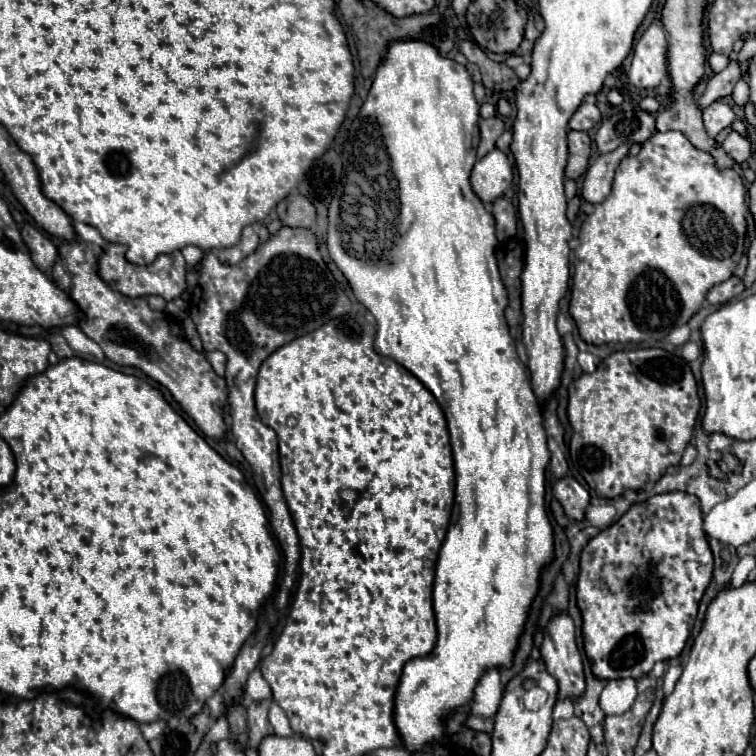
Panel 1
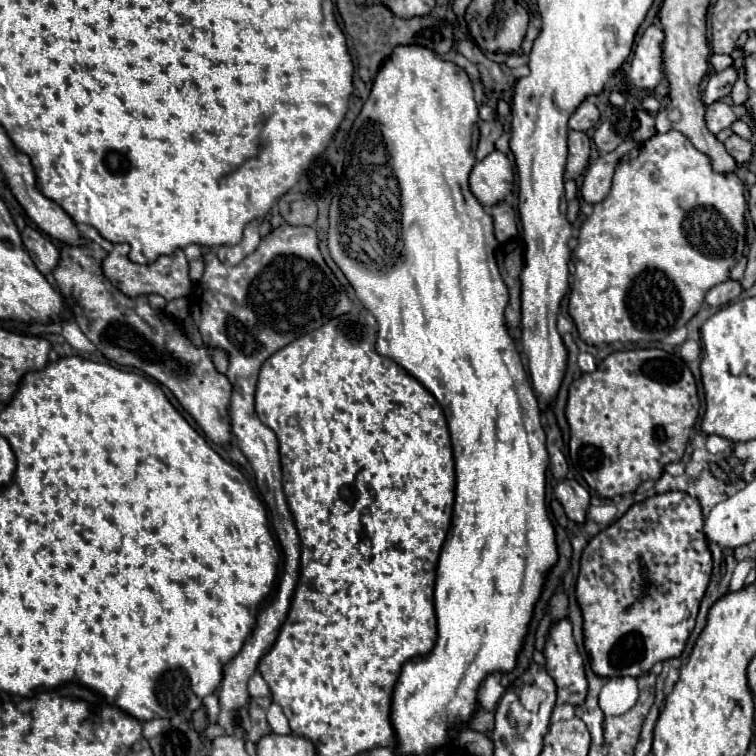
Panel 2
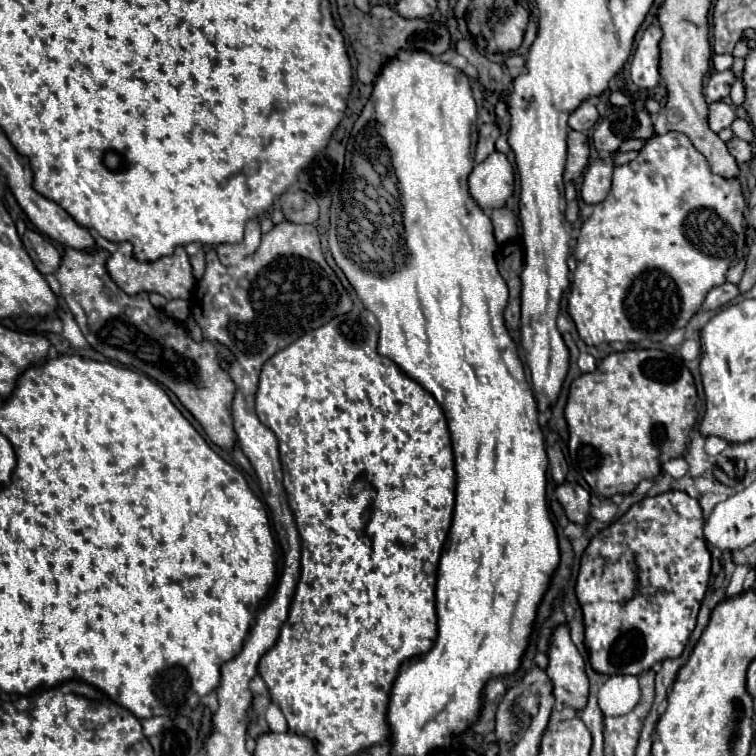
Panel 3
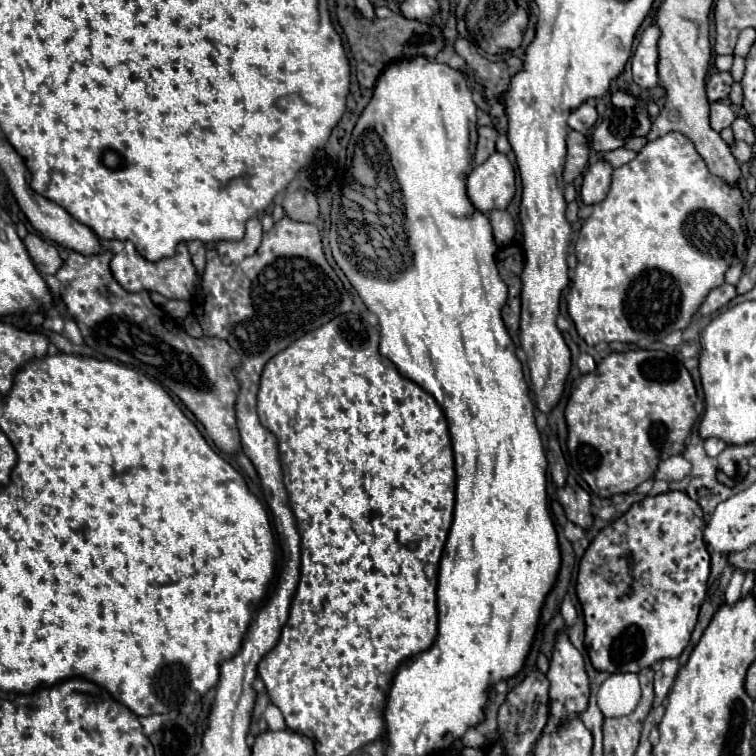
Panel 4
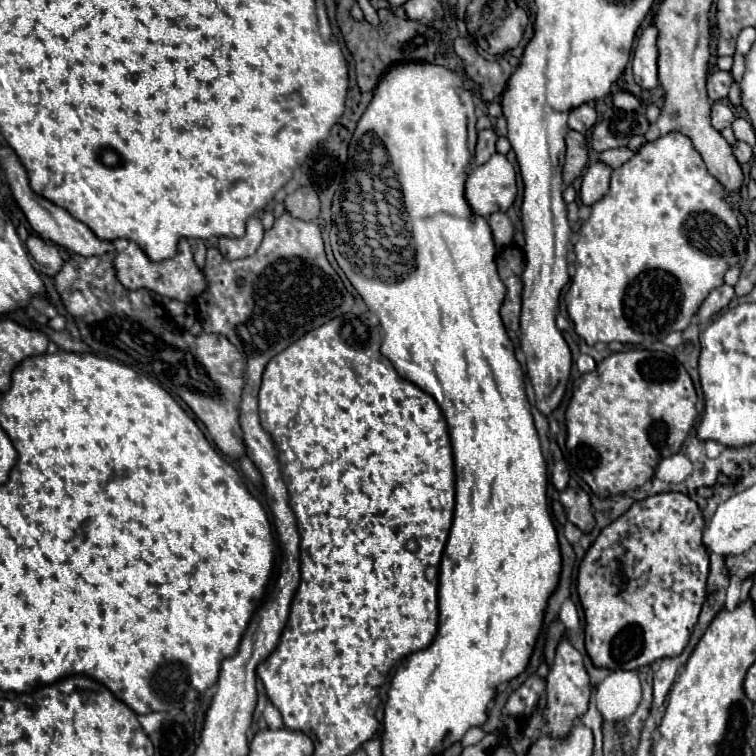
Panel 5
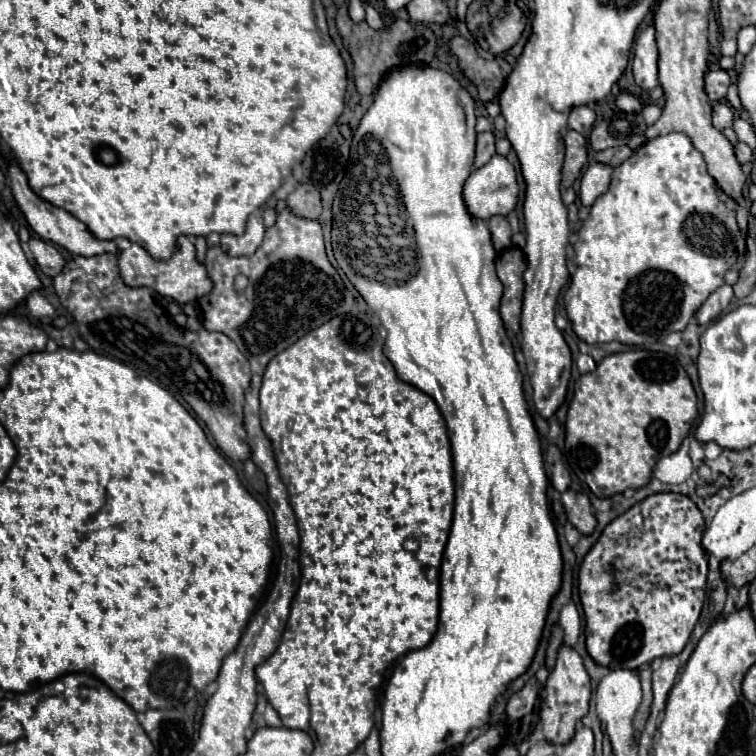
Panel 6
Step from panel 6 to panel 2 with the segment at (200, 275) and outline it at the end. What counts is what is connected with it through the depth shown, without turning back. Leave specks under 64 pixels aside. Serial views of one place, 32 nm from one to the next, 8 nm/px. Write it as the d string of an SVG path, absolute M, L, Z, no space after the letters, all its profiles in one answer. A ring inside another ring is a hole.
M114 244L112 252L102 260L102 272L112 282L112 286L116 286L120 292L132 298L140 294L160 294L166 300L174 300L174 298L184 298L192 286L188 278L188 262L182 250L176 250L170 256L160 256L152 264L138 266L128 260L128 244Z

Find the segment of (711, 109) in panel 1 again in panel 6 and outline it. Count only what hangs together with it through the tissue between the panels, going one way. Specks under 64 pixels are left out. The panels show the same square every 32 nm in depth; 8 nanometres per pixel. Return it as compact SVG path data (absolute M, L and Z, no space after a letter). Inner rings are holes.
M716 102L712 106L712 124L718 128L718 130L724 130L728 126L732 126L734 122L734 112L732 108L726 104L726 102Z

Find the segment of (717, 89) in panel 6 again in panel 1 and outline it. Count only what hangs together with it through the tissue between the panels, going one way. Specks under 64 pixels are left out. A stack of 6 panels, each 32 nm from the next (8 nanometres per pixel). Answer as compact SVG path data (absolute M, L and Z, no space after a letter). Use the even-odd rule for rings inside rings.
M732 60L722 72L712 74L712 78L708 80L708 88L706 88L704 96L698 100L698 106L706 108L706 106L710 106L712 102L716 102L724 96L730 96L736 82L740 80L740 74L742 74L742 70L740 70L738 60Z

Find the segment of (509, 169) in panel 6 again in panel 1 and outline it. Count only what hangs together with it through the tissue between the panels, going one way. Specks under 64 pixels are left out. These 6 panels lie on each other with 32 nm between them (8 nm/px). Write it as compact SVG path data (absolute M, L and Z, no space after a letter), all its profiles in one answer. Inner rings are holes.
M494 148L474 164L470 182L474 192L480 196L480 200L488 204L500 198L508 190L508 186L512 184L512 178L514 178L514 172L506 154Z

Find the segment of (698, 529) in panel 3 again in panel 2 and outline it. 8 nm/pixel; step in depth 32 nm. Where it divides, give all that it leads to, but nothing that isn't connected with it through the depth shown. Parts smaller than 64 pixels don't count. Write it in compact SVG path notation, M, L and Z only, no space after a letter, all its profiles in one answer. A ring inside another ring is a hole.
M666 492L634 504L620 520L588 542L580 560L576 596L578 604L584 602L580 604L584 648L596 676L638 678L644 672L650 672L656 662L678 658L682 654L712 574L712 554L702 532L702 524L702 508L696 498L686 492ZM600 604L612 610L622 608L620 612L628 612L624 612L624 616L608 616L608 610Z

